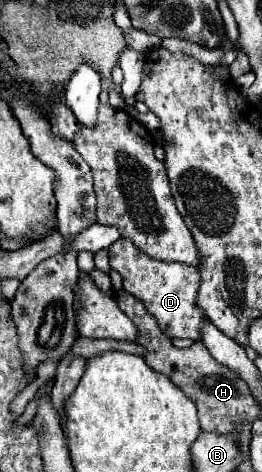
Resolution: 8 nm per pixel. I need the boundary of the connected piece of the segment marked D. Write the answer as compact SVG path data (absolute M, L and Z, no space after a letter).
M118 239L108 249L110 267L122 275L124 291L134 295L144 303L148 313L158 321L160 329L168 337L188 337L192 341L200 339L200 323L208 321L204 311L196 305L198 287L200 287L200 273L196 267L184 263L168 263L156 261L144 255L130 239Z

